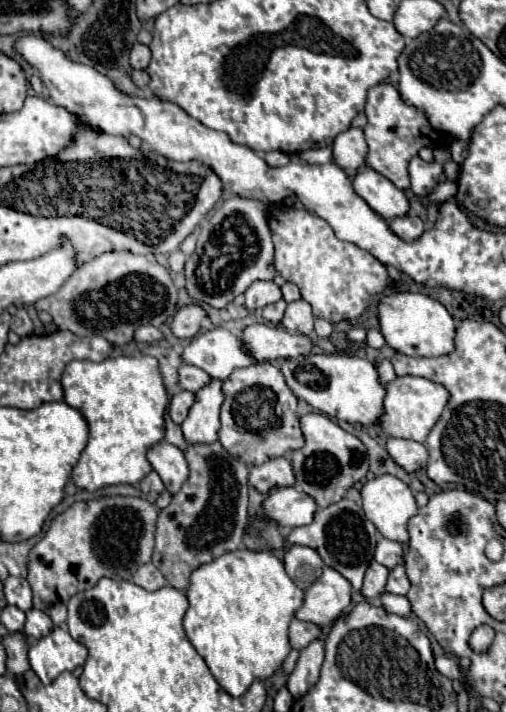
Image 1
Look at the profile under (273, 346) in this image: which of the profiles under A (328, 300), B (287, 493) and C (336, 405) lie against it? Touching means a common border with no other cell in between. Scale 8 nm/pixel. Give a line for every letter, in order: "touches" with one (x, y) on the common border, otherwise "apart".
A: apart
B: apart
C: touches (295, 357)

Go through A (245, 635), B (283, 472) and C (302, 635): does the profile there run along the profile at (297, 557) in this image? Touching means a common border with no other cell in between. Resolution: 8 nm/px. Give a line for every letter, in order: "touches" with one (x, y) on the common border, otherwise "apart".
A: touches (291, 578)
B: apart
C: apart

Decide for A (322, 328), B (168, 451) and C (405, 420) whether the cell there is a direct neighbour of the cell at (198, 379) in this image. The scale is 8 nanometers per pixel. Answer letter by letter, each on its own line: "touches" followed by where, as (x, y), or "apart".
A: apart
B: apart
C: apart

